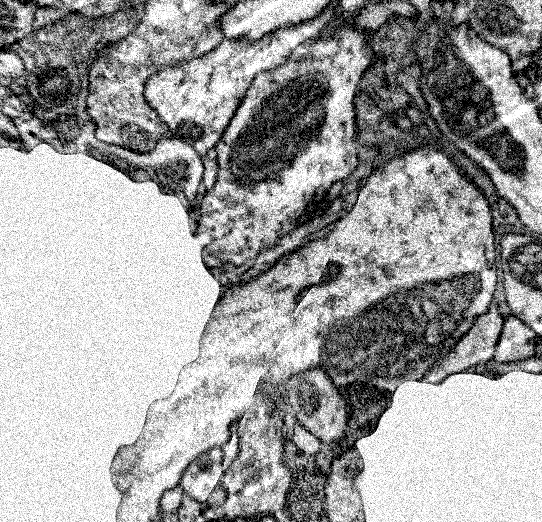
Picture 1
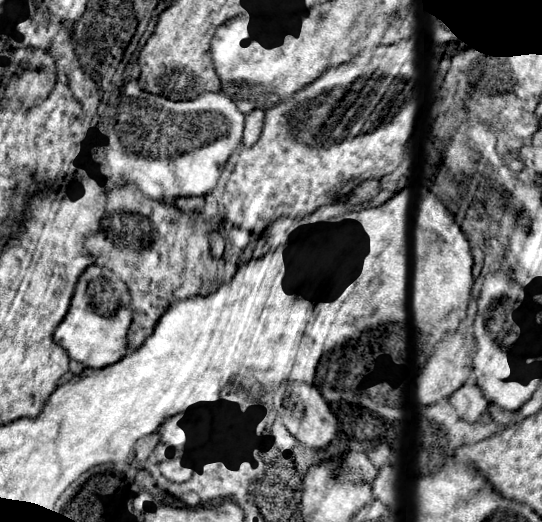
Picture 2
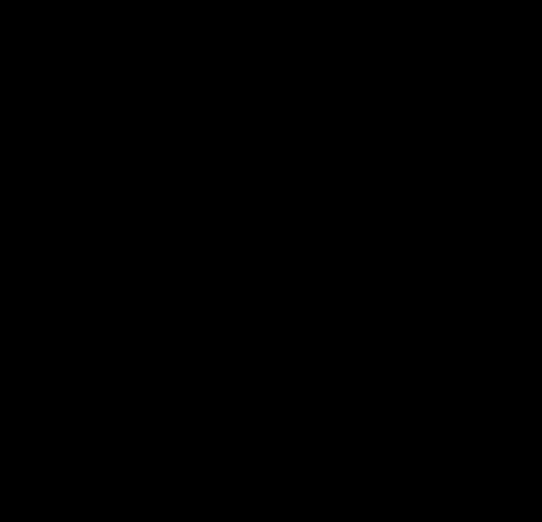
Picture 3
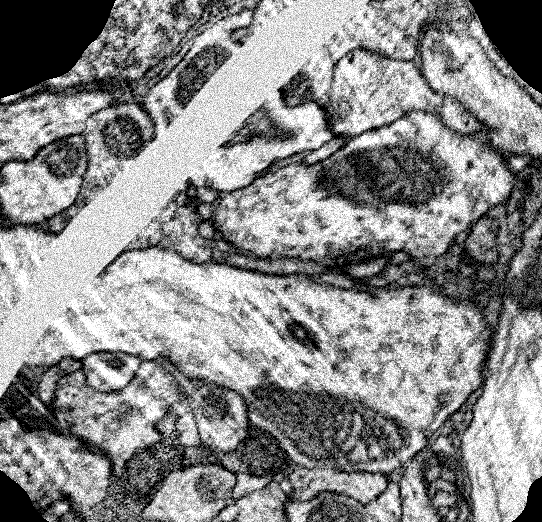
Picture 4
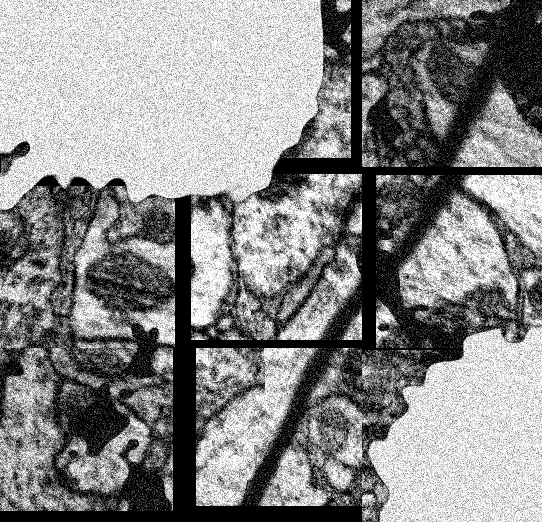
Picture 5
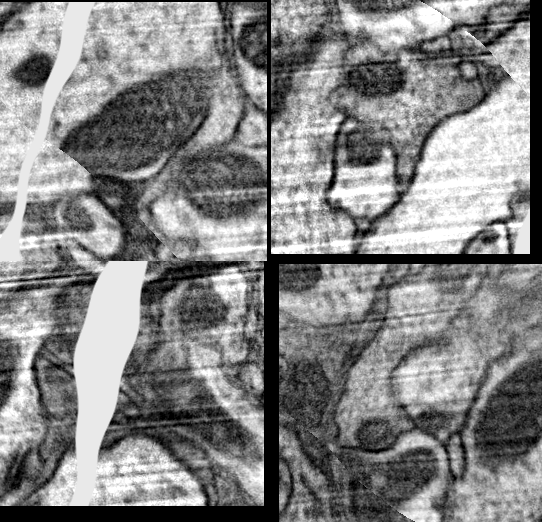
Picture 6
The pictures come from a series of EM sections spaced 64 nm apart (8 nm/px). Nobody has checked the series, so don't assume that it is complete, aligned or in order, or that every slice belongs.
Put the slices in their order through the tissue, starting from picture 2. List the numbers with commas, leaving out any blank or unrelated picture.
2, 6, 1, 4, 5

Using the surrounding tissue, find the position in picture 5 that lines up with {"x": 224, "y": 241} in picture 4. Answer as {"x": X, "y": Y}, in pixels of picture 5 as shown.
{"x": 270, "y": 297}

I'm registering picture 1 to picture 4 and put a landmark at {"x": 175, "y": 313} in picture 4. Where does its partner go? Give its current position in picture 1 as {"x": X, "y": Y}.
{"x": 223, "y": 373}

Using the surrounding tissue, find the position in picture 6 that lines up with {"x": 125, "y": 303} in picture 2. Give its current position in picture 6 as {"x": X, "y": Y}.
{"x": 387, "y": 142}

